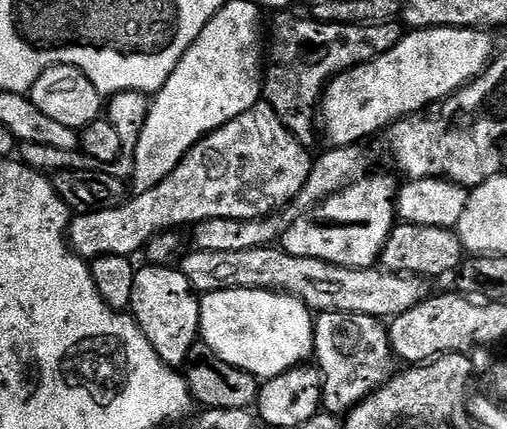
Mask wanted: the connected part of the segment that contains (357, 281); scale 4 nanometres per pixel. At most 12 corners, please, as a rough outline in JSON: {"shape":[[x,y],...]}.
{"shape":[[278,245],[181,256],[199,296],[294,295],[314,313],[390,321],[428,295],[413,275],[292,257]]}

